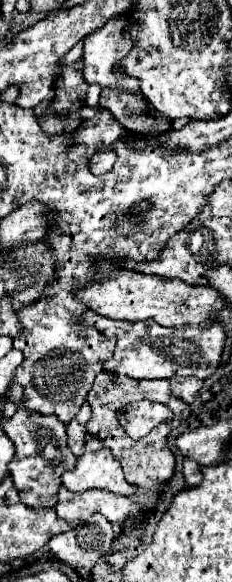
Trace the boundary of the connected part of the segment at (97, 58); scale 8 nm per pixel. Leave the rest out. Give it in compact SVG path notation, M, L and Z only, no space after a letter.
M120 18L120 20L110 20L108 24L104 24L100 30L88 34L88 38L84 40L84 68L82 68L82 74L84 74L84 80L88 84L98 84L100 88L118 88L122 92L130 92L130 94L140 94L140 80L132 78L132 76L126 76L126 74L116 74L112 70L112 64L118 60L118 58L124 58L124 54L128 54L130 46L132 46L132 40L130 40L130 26L128 26L128 18Z

